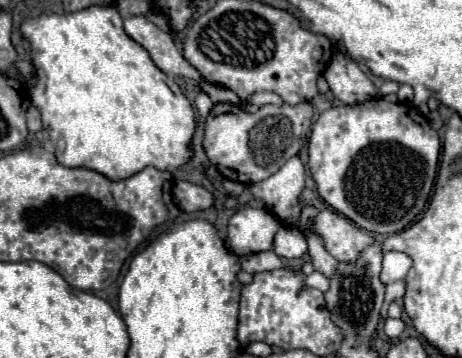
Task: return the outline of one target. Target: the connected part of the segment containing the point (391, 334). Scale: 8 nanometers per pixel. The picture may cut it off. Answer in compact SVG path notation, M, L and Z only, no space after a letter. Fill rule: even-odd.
M388 318L386 324L384 324L384 334L386 334L388 338L398 338L398 336L402 334L402 330L404 330L404 322L402 322L400 318L398 318L398 320Z

